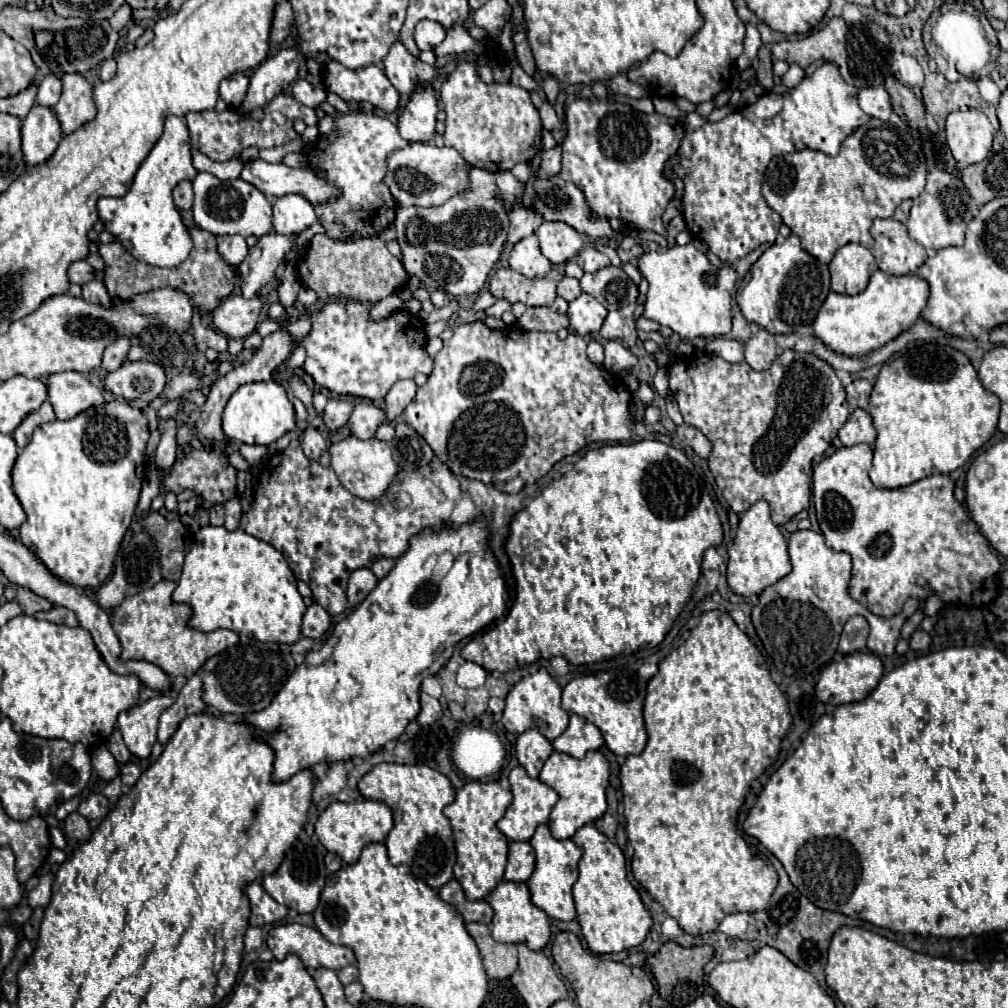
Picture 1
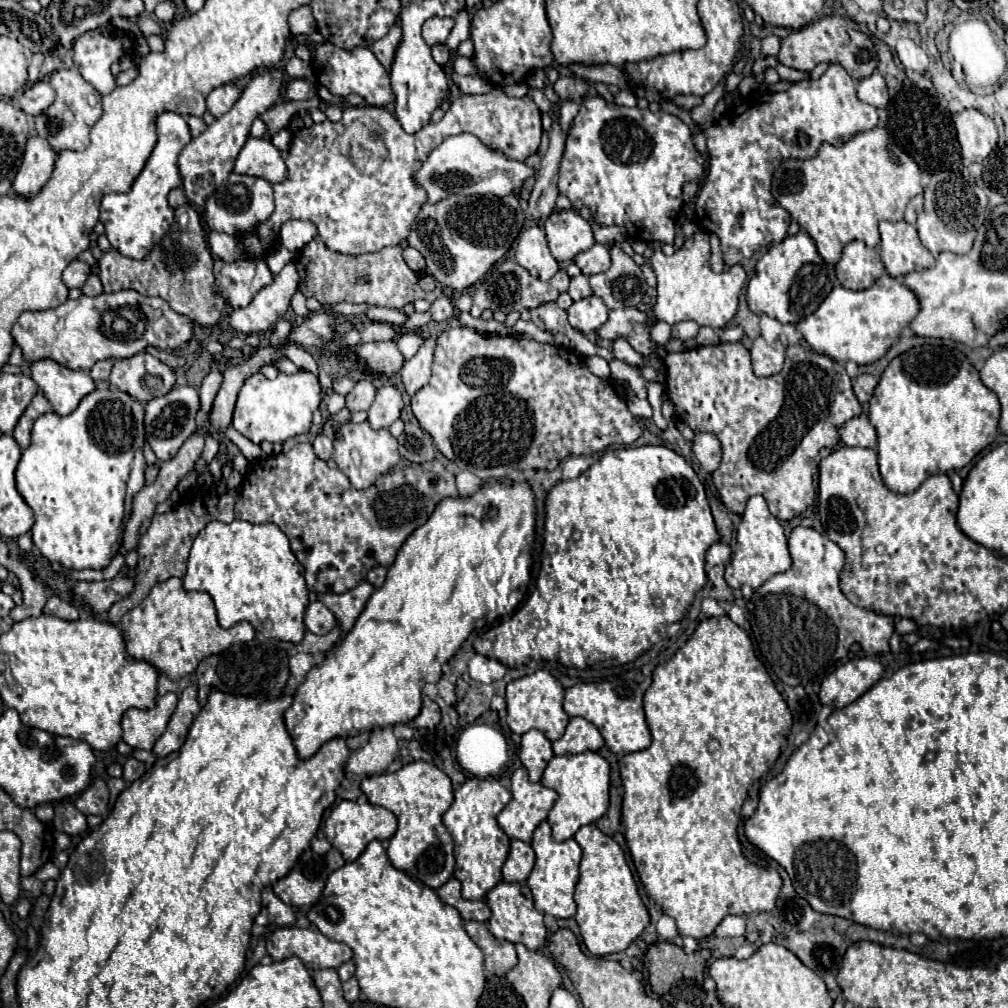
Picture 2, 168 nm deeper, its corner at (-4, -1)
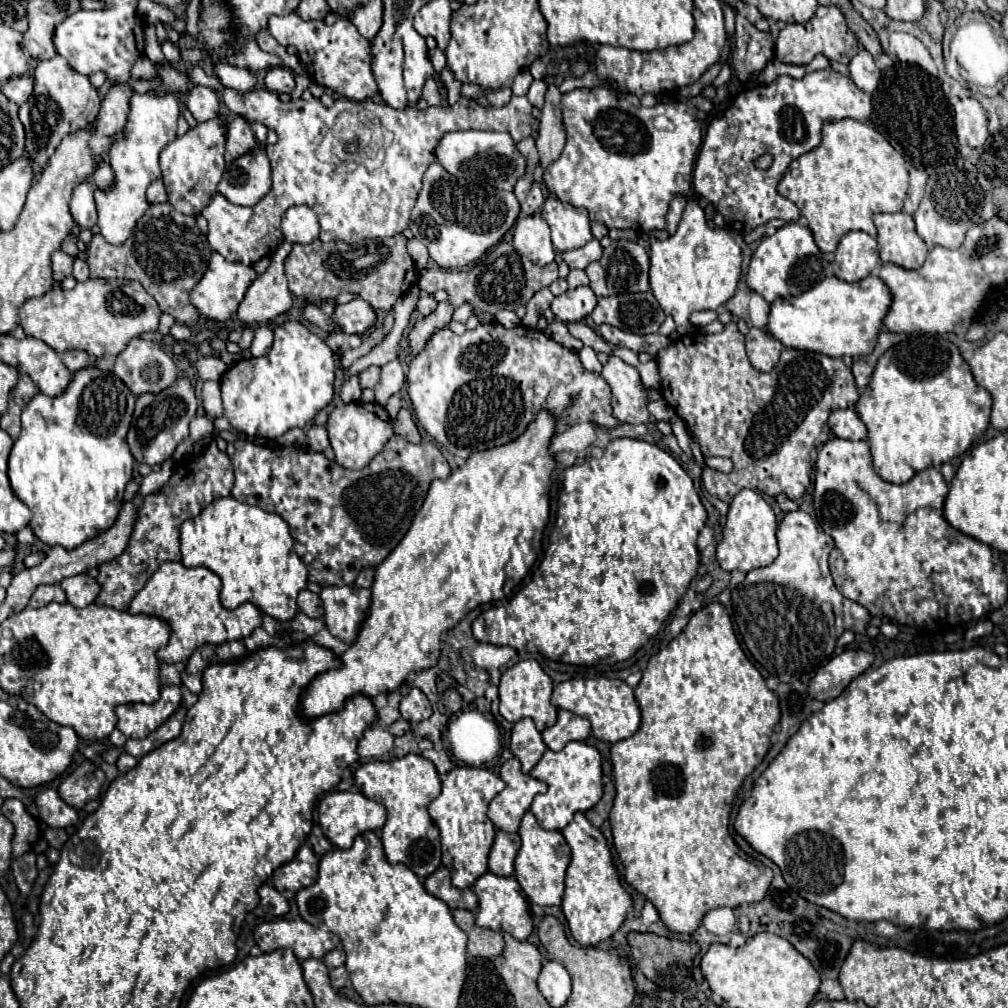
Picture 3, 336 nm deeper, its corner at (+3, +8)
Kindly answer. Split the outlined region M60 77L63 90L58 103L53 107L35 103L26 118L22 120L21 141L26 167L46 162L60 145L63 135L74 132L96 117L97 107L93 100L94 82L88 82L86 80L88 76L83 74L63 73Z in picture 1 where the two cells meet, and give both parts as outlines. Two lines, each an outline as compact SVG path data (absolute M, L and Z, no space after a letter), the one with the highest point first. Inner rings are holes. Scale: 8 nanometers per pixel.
M63 73L60 77L63 90L60 100L53 106L53 114L56 114L62 133L66 135L92 121L97 107L93 100L94 82L88 82L88 76Z
M35 103L22 120L21 141L26 167L46 162L63 138L60 121L53 107Z

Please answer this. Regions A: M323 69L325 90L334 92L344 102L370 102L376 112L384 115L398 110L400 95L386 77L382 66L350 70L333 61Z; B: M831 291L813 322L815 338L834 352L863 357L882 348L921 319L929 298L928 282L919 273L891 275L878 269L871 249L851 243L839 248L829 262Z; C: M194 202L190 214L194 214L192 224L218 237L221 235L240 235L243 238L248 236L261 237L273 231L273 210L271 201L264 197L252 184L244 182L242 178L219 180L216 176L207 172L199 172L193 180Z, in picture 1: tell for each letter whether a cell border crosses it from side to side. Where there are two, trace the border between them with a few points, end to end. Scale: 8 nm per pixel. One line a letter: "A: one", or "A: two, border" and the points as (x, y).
A: one
B: two, border (877, 268), (869, 276), (865, 287), (858, 293), (848, 295), (831, 291)
C: one

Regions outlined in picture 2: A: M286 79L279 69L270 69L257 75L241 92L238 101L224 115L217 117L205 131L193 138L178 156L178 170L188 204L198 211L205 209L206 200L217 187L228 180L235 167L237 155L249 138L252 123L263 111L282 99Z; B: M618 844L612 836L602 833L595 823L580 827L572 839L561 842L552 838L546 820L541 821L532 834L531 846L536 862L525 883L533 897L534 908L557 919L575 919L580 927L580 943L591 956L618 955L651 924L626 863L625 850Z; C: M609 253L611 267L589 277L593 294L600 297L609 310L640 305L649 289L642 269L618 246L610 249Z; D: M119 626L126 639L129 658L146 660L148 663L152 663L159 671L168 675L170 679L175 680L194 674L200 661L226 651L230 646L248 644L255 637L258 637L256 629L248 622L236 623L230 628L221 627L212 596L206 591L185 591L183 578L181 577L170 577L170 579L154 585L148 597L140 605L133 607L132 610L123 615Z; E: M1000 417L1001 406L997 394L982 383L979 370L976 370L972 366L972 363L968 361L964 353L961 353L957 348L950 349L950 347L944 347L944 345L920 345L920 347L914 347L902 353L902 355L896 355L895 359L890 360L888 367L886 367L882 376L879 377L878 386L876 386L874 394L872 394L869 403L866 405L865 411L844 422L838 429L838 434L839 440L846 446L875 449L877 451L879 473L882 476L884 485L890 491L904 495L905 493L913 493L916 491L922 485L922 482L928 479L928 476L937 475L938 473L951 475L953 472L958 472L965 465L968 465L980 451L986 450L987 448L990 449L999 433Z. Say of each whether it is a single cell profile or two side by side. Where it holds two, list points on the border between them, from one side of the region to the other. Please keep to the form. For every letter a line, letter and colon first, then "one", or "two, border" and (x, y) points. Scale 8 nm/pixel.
A: one
B: two, border (573, 837), (581, 849), (578, 880), (573, 893), (576, 906), (573, 917)
C: one
D: one
E: two, border (865, 410), (867, 419), (875, 430), (876, 449)

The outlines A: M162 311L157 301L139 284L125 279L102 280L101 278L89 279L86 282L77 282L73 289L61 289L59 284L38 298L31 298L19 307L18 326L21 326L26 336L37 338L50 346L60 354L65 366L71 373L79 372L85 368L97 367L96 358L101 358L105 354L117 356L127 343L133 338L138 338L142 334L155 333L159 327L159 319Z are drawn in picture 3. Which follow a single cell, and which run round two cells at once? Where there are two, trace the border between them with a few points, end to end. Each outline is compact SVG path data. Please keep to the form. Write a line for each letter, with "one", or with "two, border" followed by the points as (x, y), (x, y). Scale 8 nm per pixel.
A: two, border (60, 354), (72, 349), (81, 349), (95, 358)

